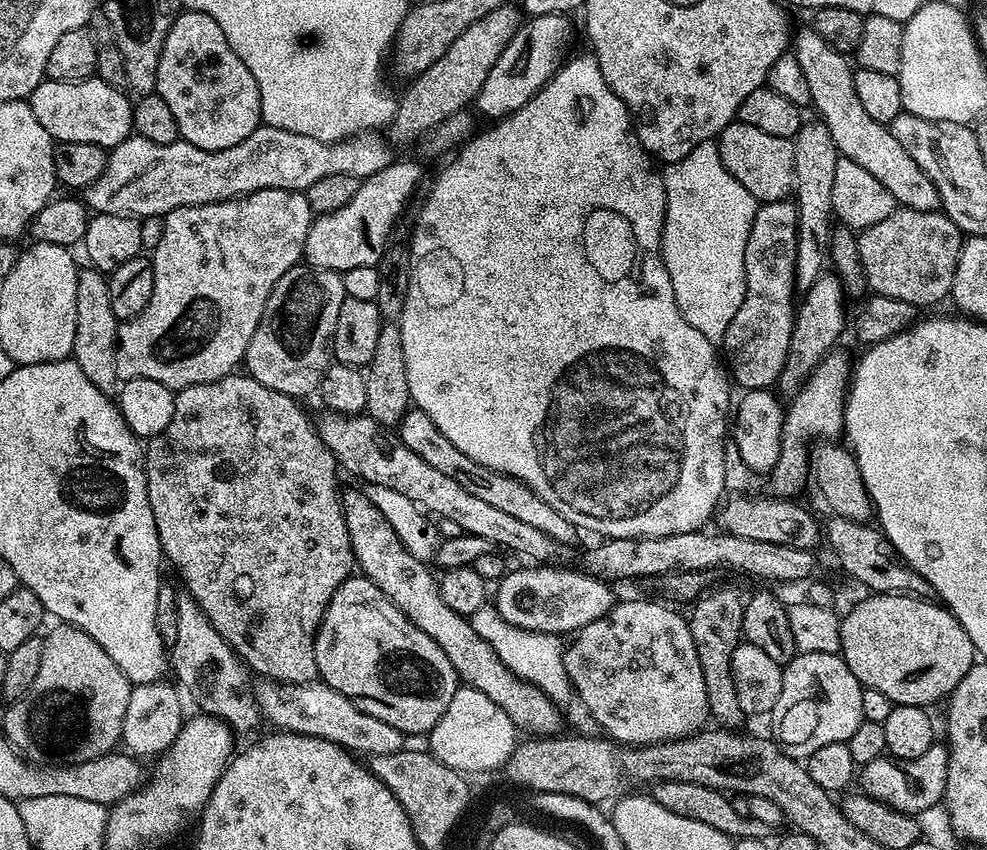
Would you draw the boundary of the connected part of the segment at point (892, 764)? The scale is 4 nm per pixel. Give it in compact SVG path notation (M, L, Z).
M933 742L926 754L909 760L898 760L887 754L874 758L874 762L863 765L858 772L858 784L864 793L894 810L919 817L939 805L946 790L948 769L948 746L944 742Z

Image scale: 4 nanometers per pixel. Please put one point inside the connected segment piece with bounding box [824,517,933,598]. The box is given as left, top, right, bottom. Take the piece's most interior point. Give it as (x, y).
(863, 551)

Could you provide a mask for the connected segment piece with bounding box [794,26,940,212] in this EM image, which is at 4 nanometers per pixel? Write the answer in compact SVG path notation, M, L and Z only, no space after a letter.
M804 26L797 36L795 33L794 55L810 85L811 107L816 108L815 115L824 121L826 130L830 130L830 138L834 138L834 146L841 157L850 162L858 162L858 166L874 174L874 178L878 178L878 182L890 190L899 207L937 211L940 208L940 195L934 182L930 182L922 166L918 166L918 162L906 154L904 147L898 143L898 138L894 138L891 127L882 122L874 122L874 118L862 110L862 101L854 91L854 68L849 57L831 48L810 26Z

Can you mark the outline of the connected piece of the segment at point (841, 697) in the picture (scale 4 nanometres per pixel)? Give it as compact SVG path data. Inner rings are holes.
M801 652L783 665L783 674L782 692L772 708L770 719L780 751L795 760L803 761L814 754L814 750L830 746L830 742L847 742L850 734L854 734L865 720L862 714L864 688L858 678L850 674L850 666L846 666L843 656L834 652Z

